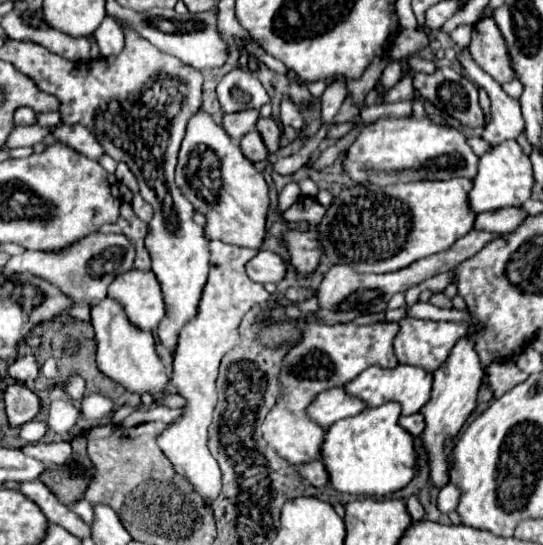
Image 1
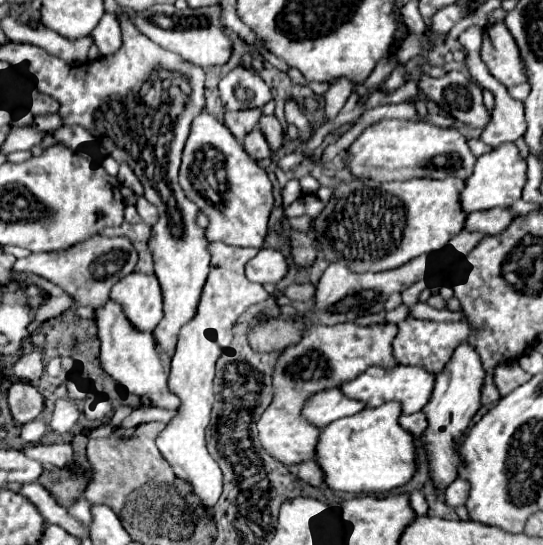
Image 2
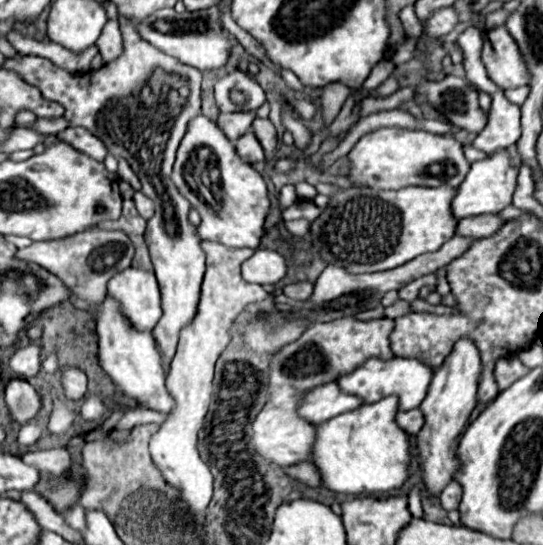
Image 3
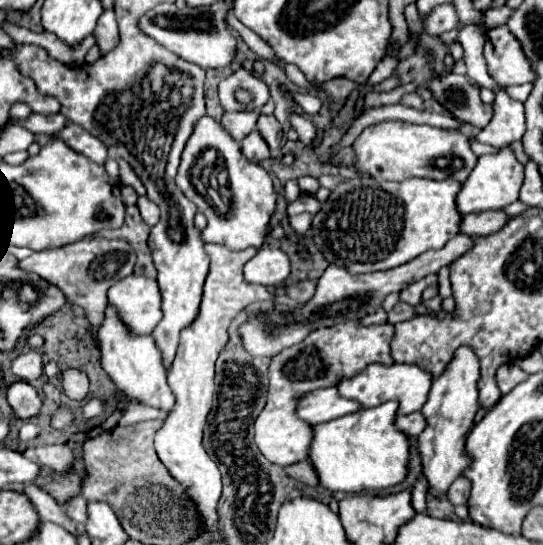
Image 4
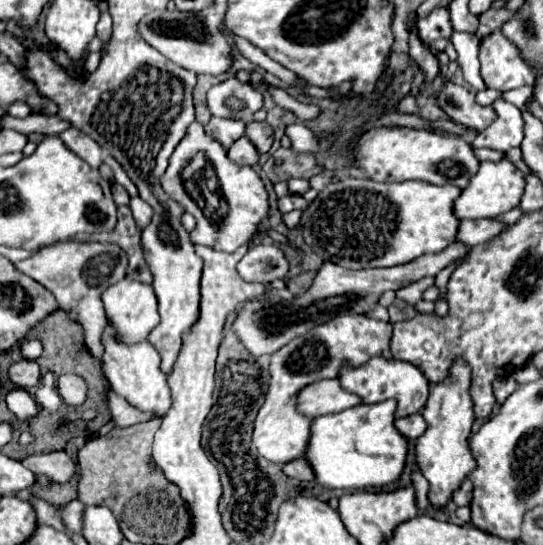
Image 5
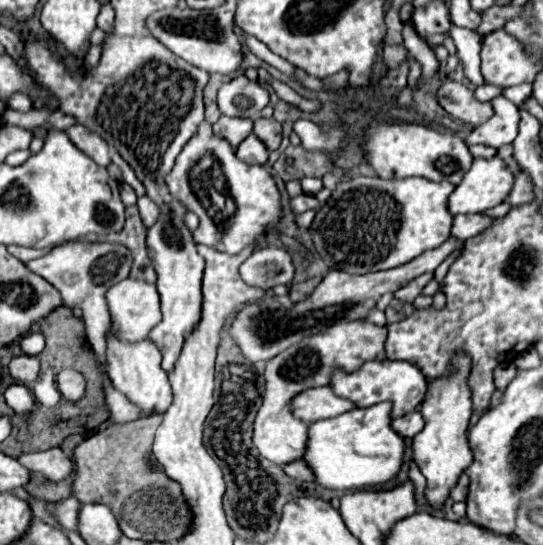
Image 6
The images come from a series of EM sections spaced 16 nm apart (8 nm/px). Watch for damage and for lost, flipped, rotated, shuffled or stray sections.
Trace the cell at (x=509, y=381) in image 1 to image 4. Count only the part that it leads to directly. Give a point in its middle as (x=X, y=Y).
(x=509, y=376)

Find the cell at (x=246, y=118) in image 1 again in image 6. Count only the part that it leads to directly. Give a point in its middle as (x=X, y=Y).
(x=234, y=130)

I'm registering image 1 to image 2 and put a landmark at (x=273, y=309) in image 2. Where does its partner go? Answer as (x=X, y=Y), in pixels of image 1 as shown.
(x=276, y=309)

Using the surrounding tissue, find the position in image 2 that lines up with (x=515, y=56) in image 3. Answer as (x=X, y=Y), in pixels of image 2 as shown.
(x=515, y=54)

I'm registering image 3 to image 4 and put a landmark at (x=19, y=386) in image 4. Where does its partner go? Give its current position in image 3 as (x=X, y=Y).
(x=16, y=384)

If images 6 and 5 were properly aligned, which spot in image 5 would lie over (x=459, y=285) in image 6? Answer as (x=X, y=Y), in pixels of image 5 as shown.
(x=461, y=294)

